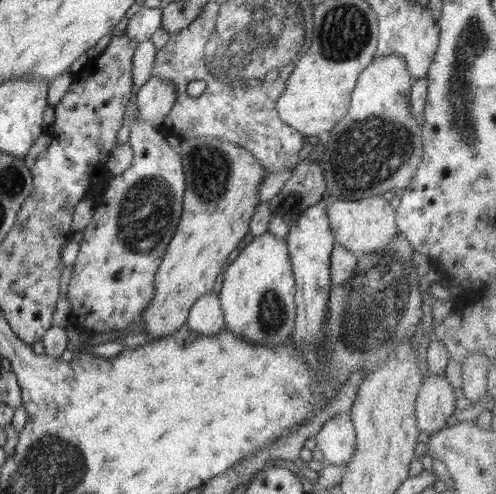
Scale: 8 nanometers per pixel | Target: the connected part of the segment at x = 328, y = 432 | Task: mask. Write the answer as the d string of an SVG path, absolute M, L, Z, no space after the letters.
M349 413L337 414L326 421L315 436L317 448L322 451L326 464L347 466L356 448L355 428Z

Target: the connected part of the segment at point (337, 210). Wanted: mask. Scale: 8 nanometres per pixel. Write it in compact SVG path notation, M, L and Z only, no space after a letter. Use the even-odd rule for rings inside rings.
M325 195L322 203L328 215L335 242L357 257L384 248L398 233L395 210L390 205L388 196L374 195L359 201L347 201Z

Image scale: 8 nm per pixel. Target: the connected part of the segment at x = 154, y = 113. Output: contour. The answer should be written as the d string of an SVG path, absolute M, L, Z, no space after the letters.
M151 75L132 100L138 120L158 129L174 106L176 93L171 82Z

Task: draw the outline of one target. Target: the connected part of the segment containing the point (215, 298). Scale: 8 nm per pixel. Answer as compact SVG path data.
M203 294L190 307L186 326L201 335L213 335L227 328L219 295Z

